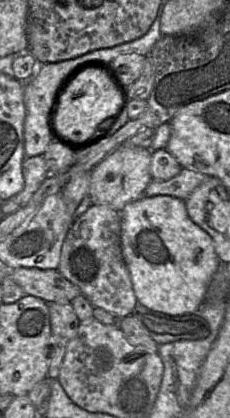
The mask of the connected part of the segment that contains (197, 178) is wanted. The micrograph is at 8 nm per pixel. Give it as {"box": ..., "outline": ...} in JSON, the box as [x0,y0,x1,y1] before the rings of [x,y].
{"box":[144,168,213,200],"outline":[[[182,168],[180,173],[169,180],[153,180],[147,186],[144,196],[169,195],[186,200],[202,183],[213,176],[190,168]]]}

